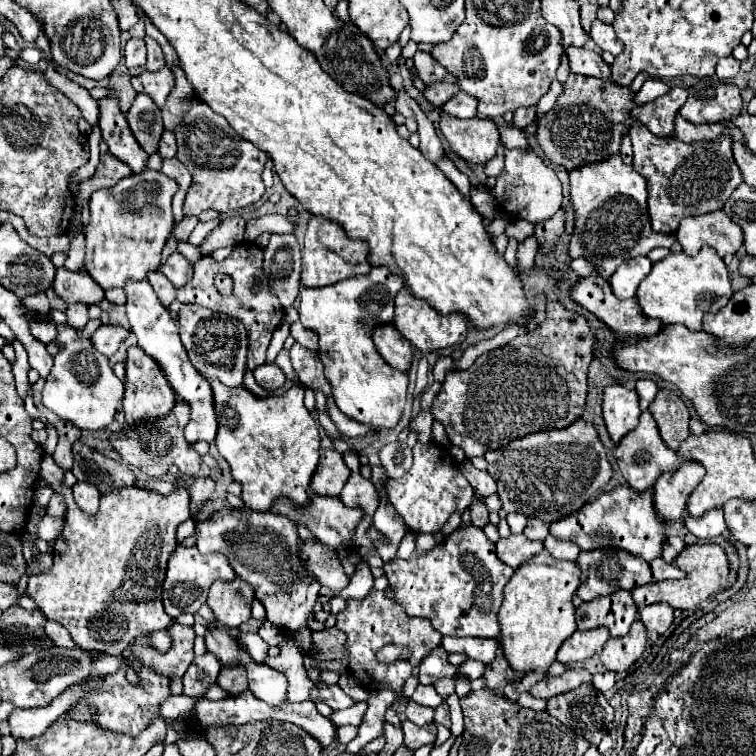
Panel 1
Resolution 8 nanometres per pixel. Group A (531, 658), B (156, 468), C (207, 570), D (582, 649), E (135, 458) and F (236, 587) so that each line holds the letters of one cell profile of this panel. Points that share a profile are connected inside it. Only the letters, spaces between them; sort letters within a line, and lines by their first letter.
A
B E
C
D
F

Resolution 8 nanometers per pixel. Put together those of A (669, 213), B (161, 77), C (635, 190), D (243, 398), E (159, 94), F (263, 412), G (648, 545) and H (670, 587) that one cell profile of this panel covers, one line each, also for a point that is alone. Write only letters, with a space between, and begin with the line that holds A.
A
B E
C
D F
G
H

